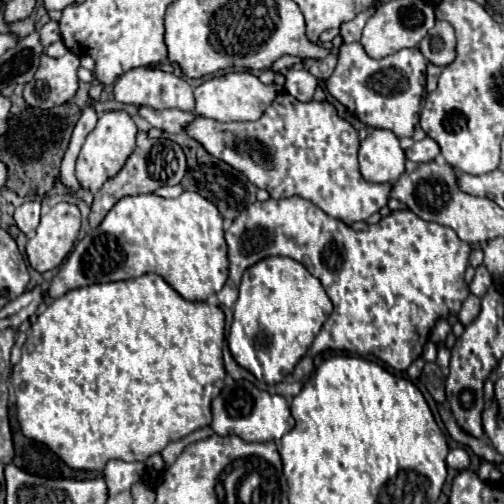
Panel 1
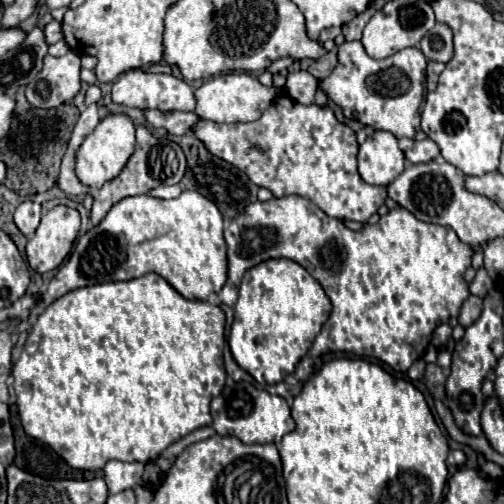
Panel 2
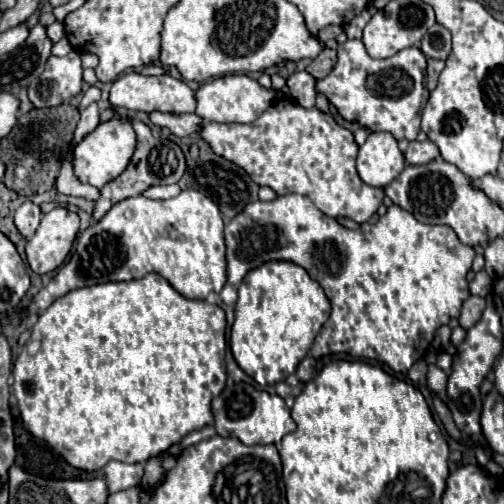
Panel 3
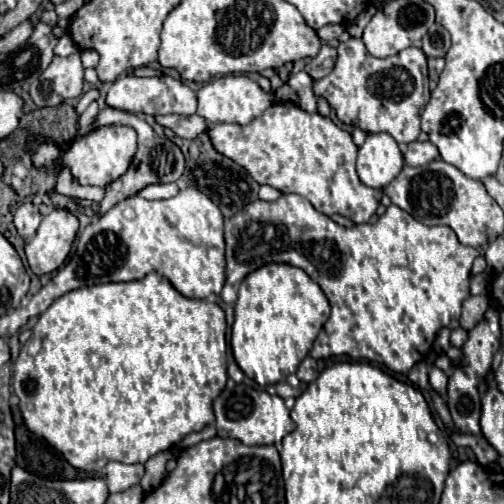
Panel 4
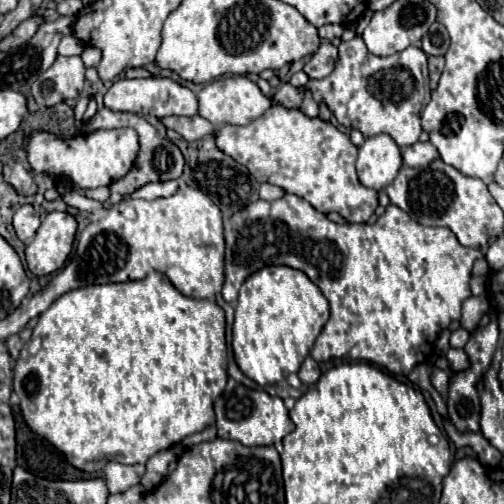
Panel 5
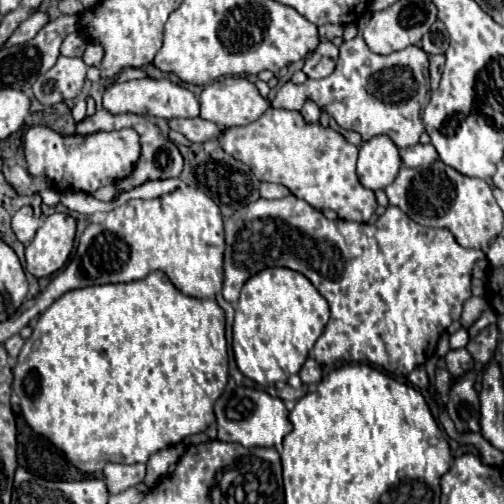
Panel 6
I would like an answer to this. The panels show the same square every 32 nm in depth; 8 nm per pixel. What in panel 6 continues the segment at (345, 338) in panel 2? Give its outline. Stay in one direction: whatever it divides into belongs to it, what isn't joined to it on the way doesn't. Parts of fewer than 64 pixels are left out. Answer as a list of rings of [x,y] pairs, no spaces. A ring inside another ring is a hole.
[[[294,194],[280,200],[260,198],[240,208],[240,212],[224,224],[224,230],[226,254],[222,296],[226,302],[236,306],[244,282],[264,268],[284,266],[302,272],[330,304],[330,320],[312,348],[314,360],[320,364],[332,364],[336,360],[366,362],[394,376],[408,376],[416,366],[424,364],[434,354],[440,334],[454,320],[460,320],[462,304],[472,296],[472,266],[476,260],[484,258],[482,250],[462,248],[450,230],[420,226],[396,206],[388,206],[372,228],[368,228],[366,224],[348,220],[332,222]]]

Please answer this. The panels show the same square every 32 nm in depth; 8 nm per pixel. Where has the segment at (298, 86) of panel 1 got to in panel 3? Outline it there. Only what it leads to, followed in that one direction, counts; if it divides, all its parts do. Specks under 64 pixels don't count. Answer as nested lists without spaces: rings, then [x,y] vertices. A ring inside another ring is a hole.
[[[294,72],[292,76],[288,76],[286,86],[288,86],[290,94],[294,96],[294,100],[300,106],[304,106],[304,108],[312,108],[314,106],[316,78],[312,78],[308,72]]]

